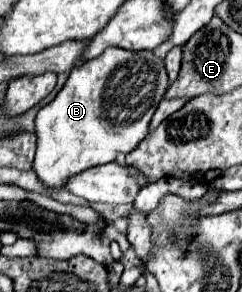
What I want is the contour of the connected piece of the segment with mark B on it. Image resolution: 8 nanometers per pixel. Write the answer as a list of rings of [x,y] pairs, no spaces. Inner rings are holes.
[[[119,47],[105,49],[103,55],[77,65],[65,87],[57,97],[39,109],[35,117],[35,135],[37,135],[37,153],[33,161],[33,171],[37,179],[51,189],[65,187],[69,177],[97,165],[105,165],[117,159],[119,153],[133,151],[147,135],[149,121],[167,91],[167,71],[163,59],[155,57],[153,51],[119,51]]]

